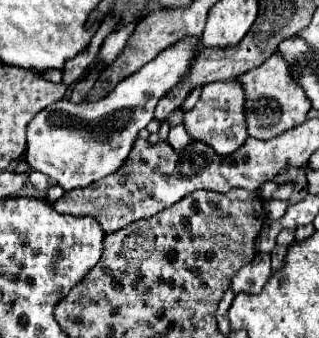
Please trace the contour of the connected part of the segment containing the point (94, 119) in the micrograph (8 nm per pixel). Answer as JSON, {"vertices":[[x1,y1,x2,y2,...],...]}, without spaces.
{"vertices":[[187,36,165,48,165,52,145,64,139,72,119,82,105,98,85,104,59,100,51,104,51,108,41,110,27,128,29,166,53,178,65,192,73,188,85,188,117,172,127,160,139,130,143,130,153,120,153,112,161,96,167,96,189,74,199,50,201,38]]}

